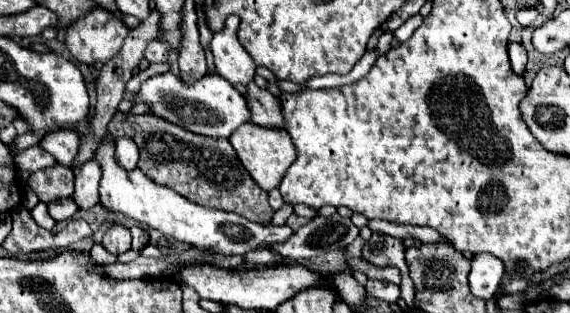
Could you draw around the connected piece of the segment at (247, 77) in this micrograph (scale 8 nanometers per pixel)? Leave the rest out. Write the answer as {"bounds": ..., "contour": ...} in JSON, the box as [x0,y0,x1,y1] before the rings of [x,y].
{"bounds":[213,16,255,84],"contour":[[[229,16],[225,30],[213,36],[215,70],[219,76],[225,76],[225,80],[229,80],[231,84],[249,84],[255,78],[255,62],[249,58],[249,54],[235,36],[237,24],[239,18]]]}

